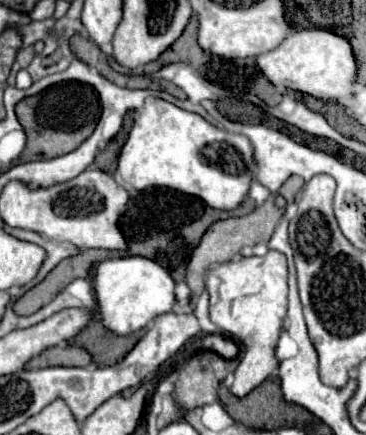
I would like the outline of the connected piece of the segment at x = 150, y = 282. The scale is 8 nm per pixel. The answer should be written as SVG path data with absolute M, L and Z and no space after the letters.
M121 257L101 261L95 271L95 295L103 327L119 335L127 335L147 327L149 321L173 309L173 287L175 283L171 275L159 263L147 257Z

